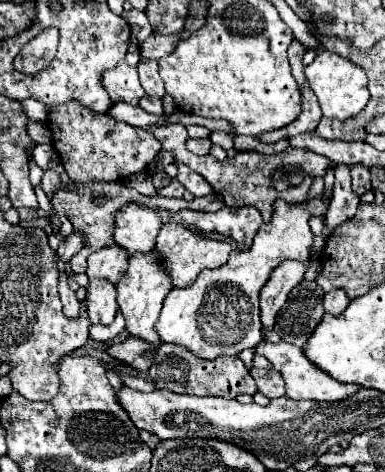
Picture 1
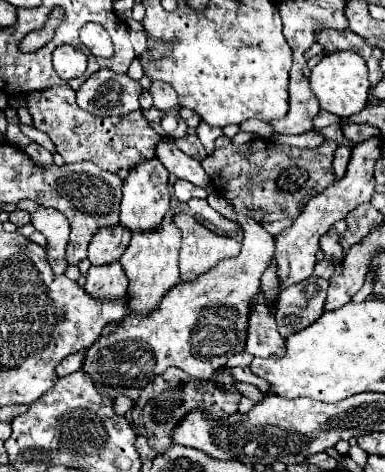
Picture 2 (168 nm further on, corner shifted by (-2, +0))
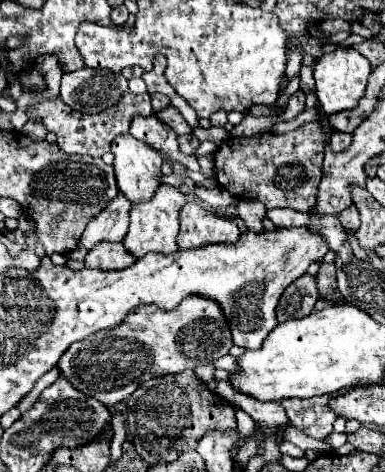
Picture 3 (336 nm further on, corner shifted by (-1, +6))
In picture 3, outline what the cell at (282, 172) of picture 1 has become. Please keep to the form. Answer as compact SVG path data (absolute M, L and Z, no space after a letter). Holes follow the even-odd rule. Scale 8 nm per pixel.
M318 122L302 124L286 134L260 132L252 138L226 140L216 150L216 180L236 200L260 200L266 208L310 212L316 204L318 184L322 178L324 142L326 136Z

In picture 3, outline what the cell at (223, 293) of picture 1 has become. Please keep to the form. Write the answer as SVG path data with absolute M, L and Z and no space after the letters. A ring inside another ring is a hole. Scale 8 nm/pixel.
M188 296L170 312L164 312L158 306L146 306L146 304L134 308L118 328L100 330L98 334L92 334L90 338L74 342L62 354L58 368L60 368L60 376L66 378L76 390L80 390L86 396L96 398L104 406L114 406L114 404L122 402L124 398L128 398L142 382L146 382L150 378L178 374L186 368L194 370L202 364L210 364L210 362L226 356L230 348L232 348L232 336L230 336L230 330L222 316L220 306L208 298Z

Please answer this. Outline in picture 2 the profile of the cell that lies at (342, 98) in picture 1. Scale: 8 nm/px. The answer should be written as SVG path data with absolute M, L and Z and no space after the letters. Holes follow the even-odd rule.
M331 52L327 54L309 76L309 86L319 100L319 106L337 116L353 116L367 106L369 96L369 78L367 78L367 62L355 52Z

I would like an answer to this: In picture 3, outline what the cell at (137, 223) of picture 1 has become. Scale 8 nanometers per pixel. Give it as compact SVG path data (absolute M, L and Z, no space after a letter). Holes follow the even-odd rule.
M120 134L110 146L114 154L114 170L118 188L136 204L150 200L158 190L162 154L150 150L146 142L138 142L130 134Z

